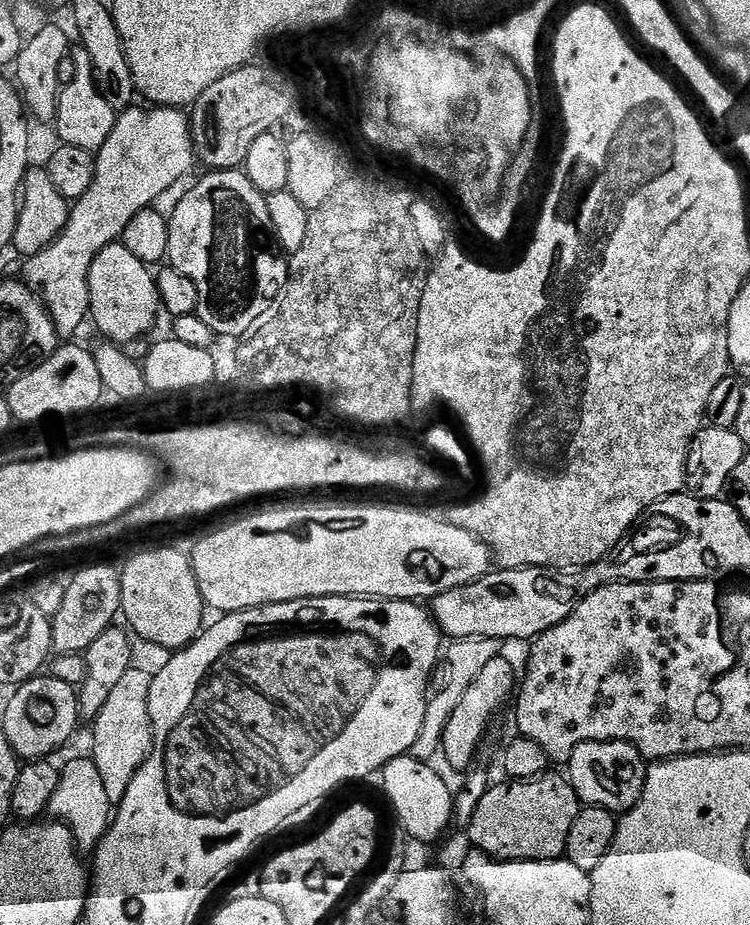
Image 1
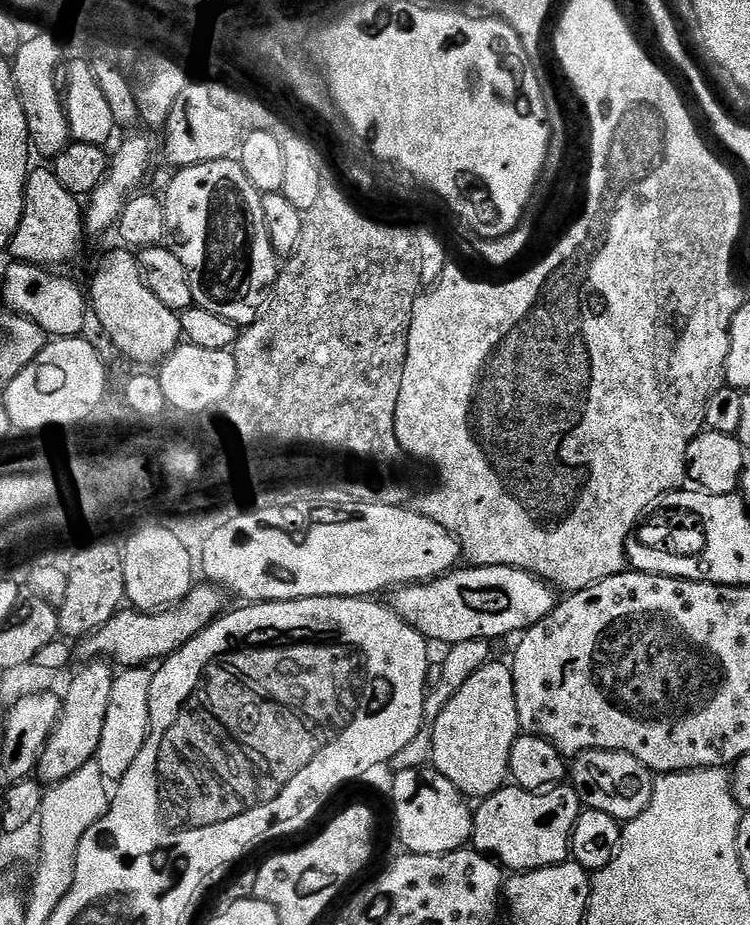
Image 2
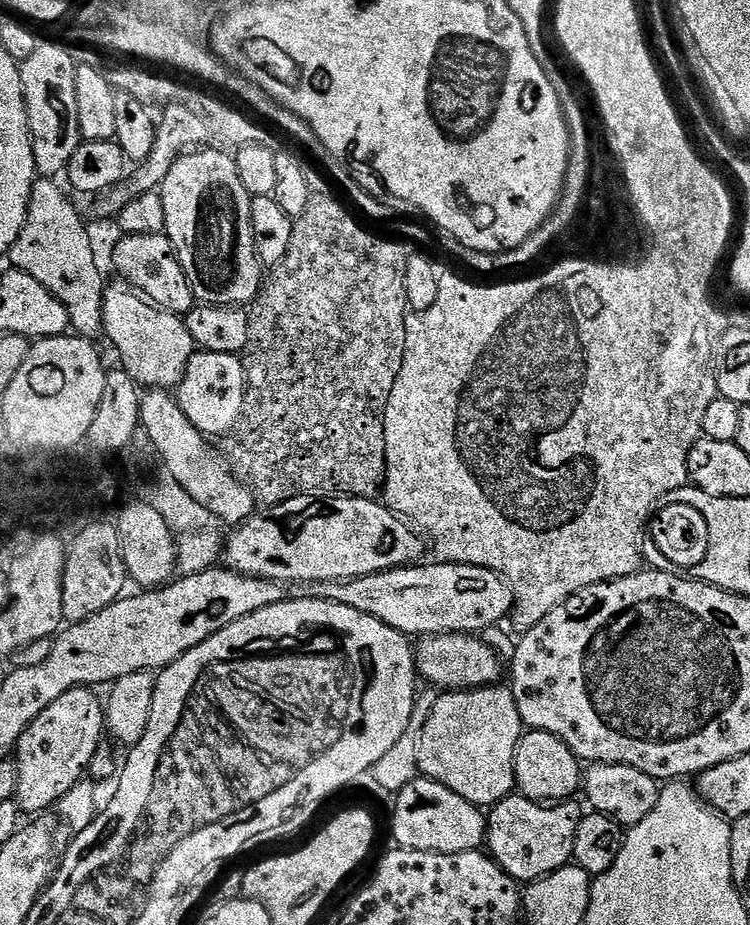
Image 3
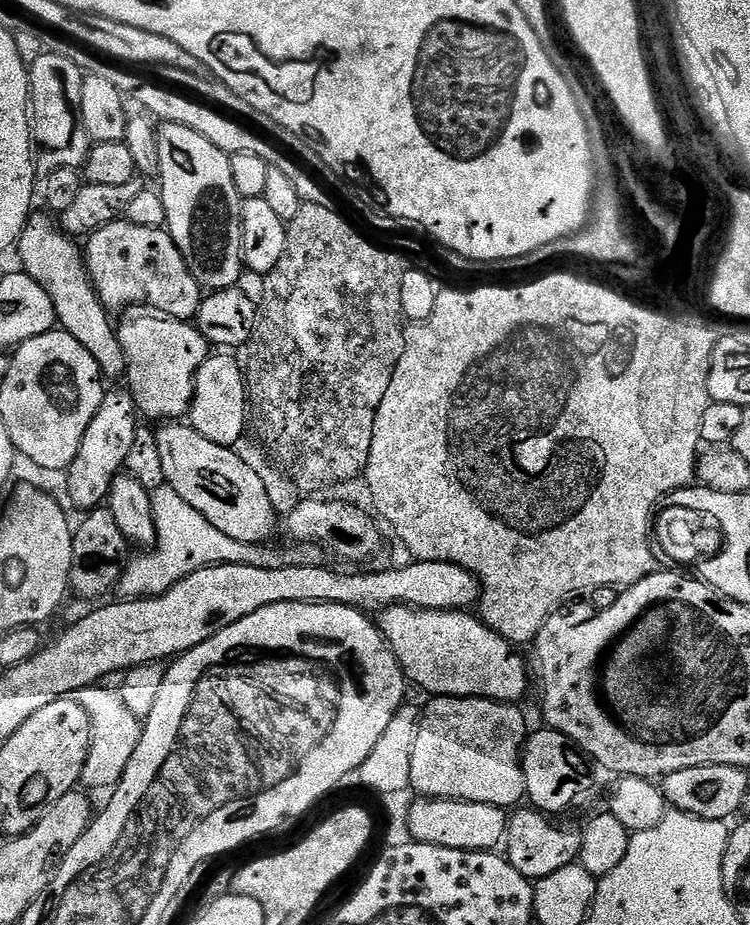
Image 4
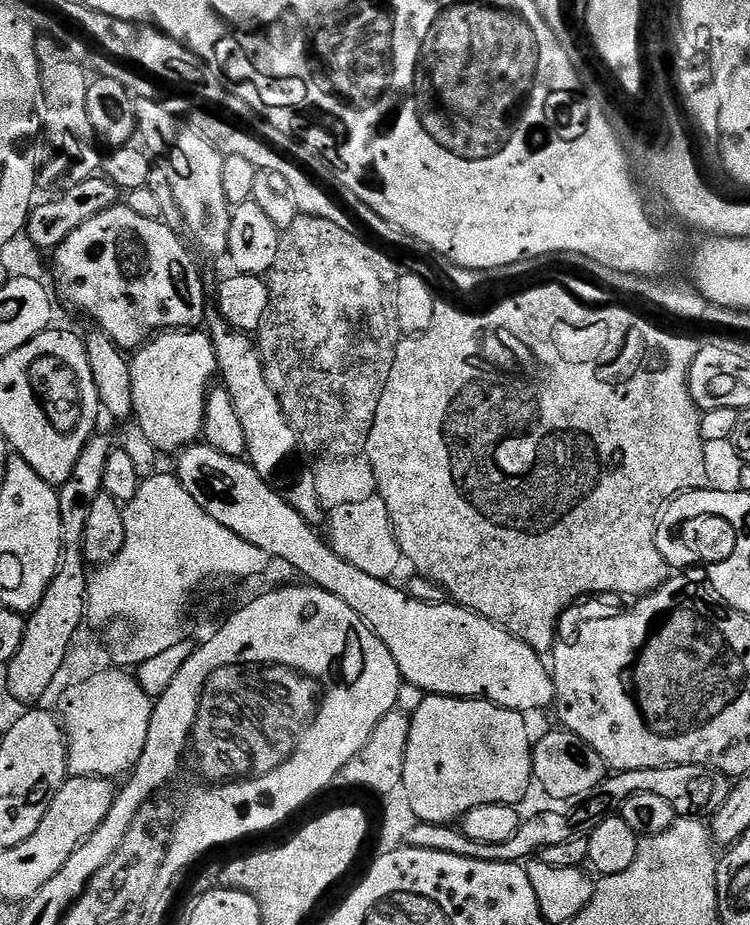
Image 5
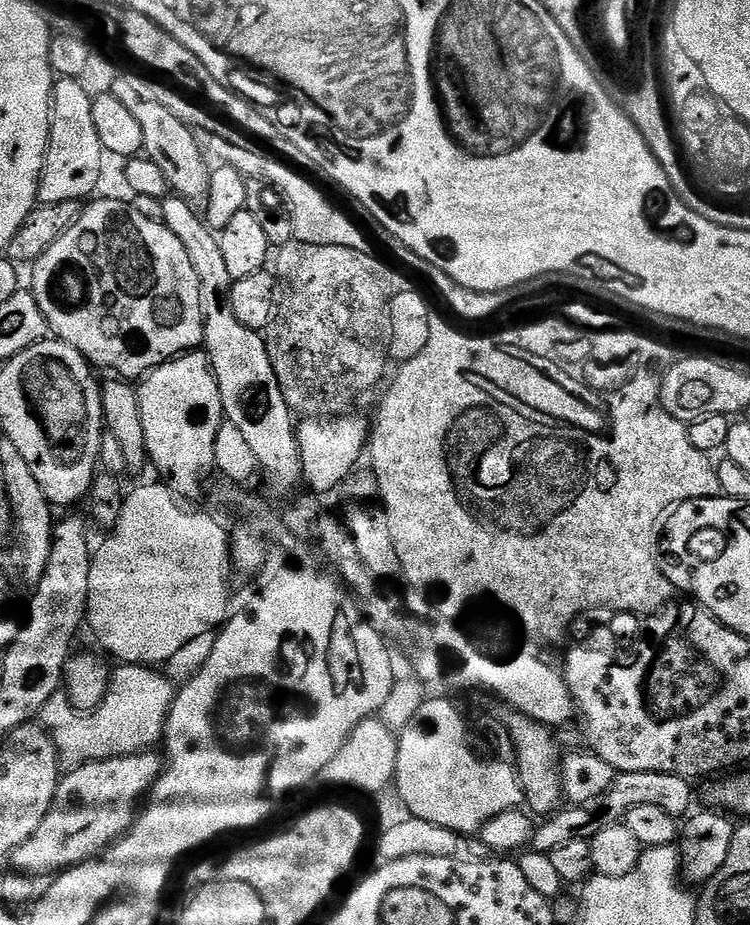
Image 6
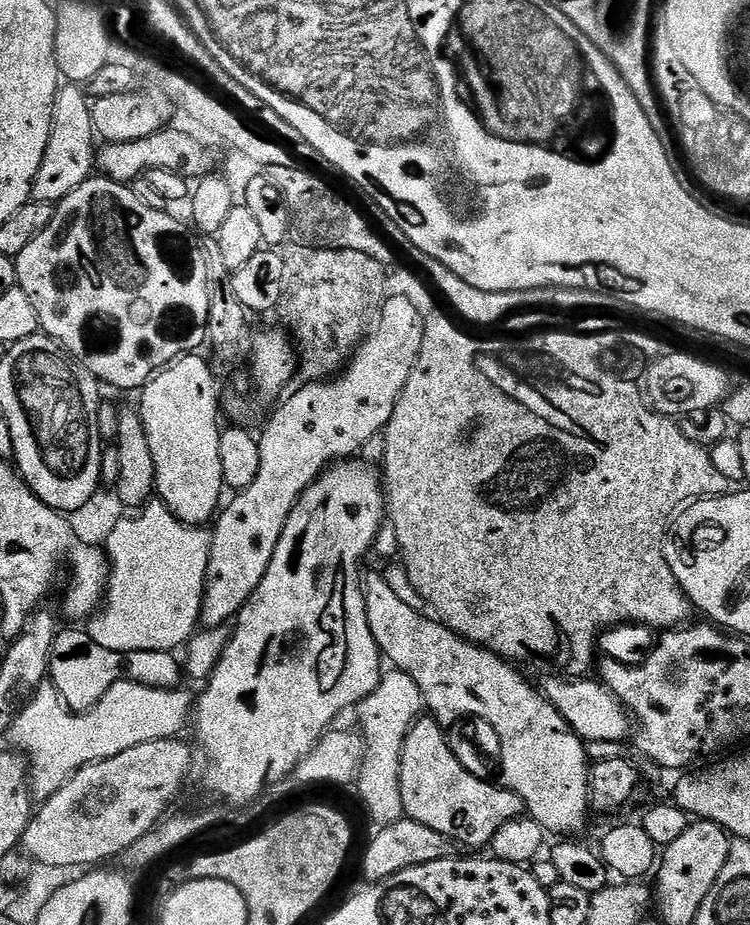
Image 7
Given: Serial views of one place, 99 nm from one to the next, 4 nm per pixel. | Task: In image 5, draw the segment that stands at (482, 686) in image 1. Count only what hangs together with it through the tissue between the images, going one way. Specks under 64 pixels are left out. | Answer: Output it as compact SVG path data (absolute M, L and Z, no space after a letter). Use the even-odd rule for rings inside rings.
M425 695L422 706L411 713L410 742L406 746L404 788L417 821L451 825L478 806L519 805L534 788L532 750L534 736L528 733L525 713L492 704L483 698Z

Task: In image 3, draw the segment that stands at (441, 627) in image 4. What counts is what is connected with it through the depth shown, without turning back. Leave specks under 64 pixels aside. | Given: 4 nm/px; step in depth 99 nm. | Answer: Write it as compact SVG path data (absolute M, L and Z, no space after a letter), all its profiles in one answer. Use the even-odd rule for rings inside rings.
M452 632L449 636L429 636L419 641L415 654L417 673L441 690L486 688L501 683L500 660L479 635Z

